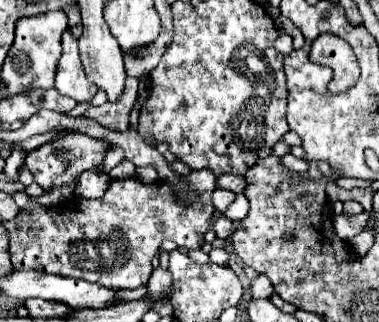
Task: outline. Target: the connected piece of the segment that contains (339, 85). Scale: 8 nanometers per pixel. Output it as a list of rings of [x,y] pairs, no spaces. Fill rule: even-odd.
[[[319,35],[311,45],[309,57],[313,63],[333,69],[334,75],[328,85],[328,90],[333,94],[347,91],[359,79],[359,63],[353,49],[347,45],[347,41],[335,35]],[[341,73],[345,73],[344,76]]]

